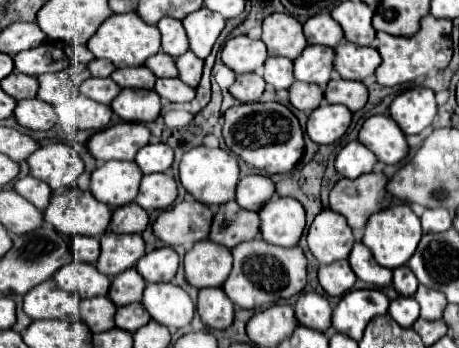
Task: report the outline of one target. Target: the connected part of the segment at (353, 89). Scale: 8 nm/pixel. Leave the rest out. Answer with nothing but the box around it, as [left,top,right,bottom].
[324,78,368,112]

